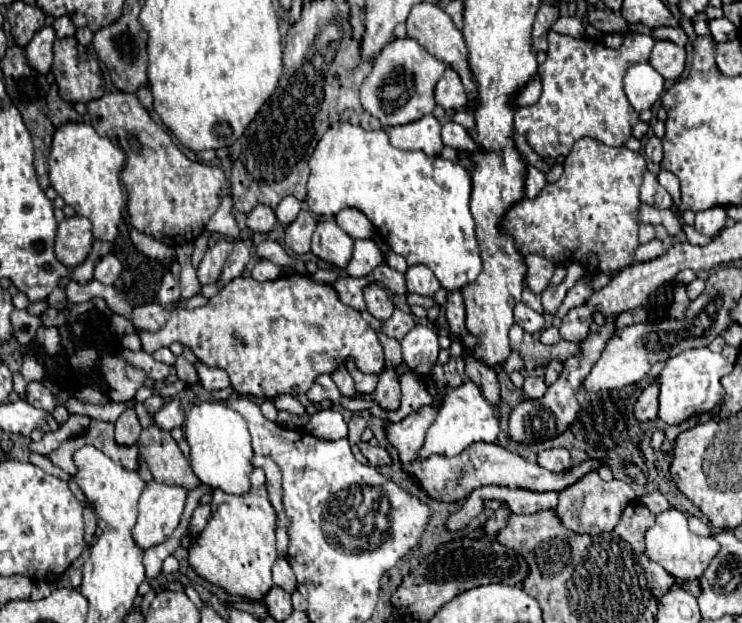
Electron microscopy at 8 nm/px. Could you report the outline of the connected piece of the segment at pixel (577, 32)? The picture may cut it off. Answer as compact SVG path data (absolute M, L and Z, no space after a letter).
M560 17L552 29L556 33L562 33L562 35L570 35L570 37L584 37L584 25L578 17Z

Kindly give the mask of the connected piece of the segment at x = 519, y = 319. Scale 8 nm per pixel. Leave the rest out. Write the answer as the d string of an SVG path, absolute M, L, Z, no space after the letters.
M516 303L514 305L514 321L528 333L536 333L544 329L544 317L536 311L532 311L528 305L524 303Z

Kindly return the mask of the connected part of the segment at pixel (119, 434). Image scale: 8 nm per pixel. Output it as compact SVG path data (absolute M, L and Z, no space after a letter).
M126 409L114 425L116 425L116 443L118 445L134 445L138 441L142 427L138 423L134 409Z

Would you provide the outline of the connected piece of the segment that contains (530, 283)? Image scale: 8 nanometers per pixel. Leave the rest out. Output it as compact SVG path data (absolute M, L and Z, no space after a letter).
M524 255L524 263L526 263L526 277L524 277L524 285L540 295L546 285L548 285L548 279L552 277L554 273L554 265L550 261L546 261L544 257L540 255Z

